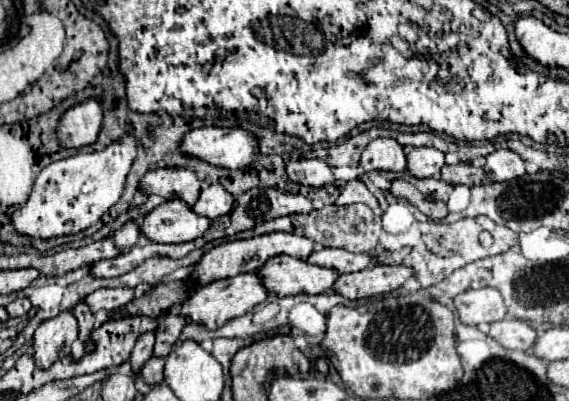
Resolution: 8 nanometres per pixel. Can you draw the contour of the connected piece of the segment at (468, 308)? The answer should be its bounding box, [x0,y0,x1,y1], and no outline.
[455,288,507,326]

